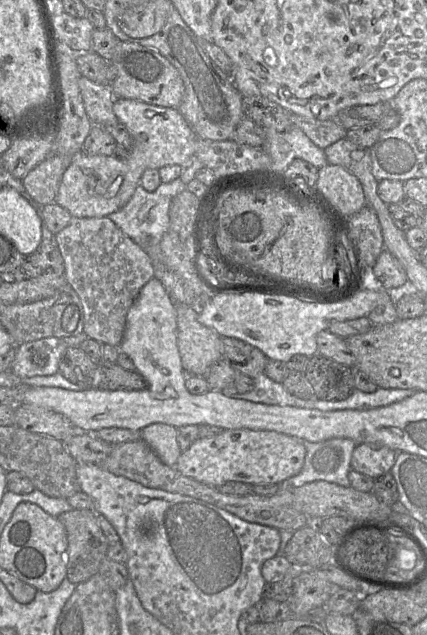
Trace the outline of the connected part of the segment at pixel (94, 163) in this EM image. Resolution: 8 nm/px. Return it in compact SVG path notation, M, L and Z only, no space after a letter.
M115 98L113 111L130 133L133 148L126 160L118 160L115 156L88 155L82 151L73 156L63 173L54 202L66 209L72 217L106 217L118 211L133 196L145 170L160 169L167 165L187 165L200 147L201 139L178 108Z

